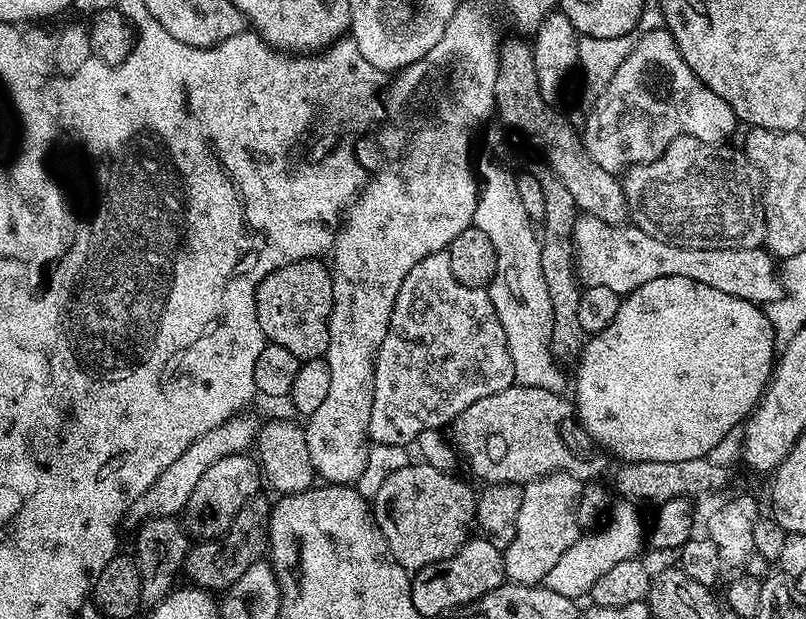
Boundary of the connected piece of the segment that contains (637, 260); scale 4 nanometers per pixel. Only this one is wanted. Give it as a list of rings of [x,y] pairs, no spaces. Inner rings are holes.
[[[581,215],[572,228],[572,251],[576,274],[584,286],[610,286],[621,298],[654,278],[677,276],[710,286],[713,292],[734,294],[736,300],[749,300],[753,306],[767,306],[784,295],[778,264],[763,247],[687,248],[669,244],[627,223],[608,225],[598,218]]]

